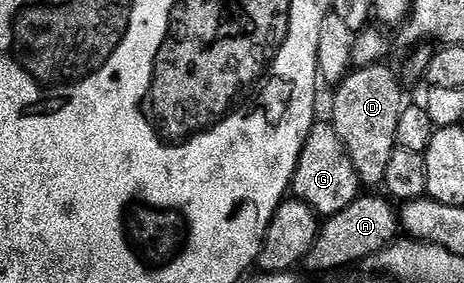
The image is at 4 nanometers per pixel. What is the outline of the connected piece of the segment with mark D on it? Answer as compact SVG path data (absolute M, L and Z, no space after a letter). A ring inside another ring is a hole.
M375 64L351 69L346 79L338 83L333 91L332 125L340 136L363 187L378 188L386 181L388 160L392 160L398 146L400 116L404 109L402 88L404 86L397 73L394 75L386 64Z

